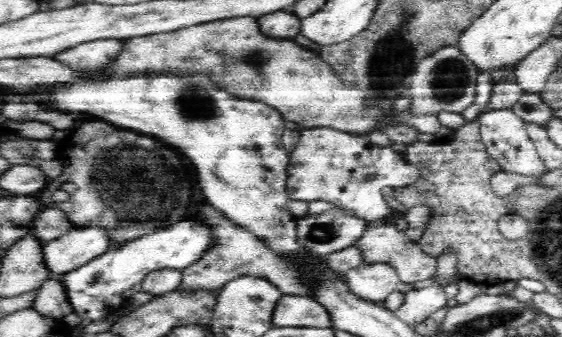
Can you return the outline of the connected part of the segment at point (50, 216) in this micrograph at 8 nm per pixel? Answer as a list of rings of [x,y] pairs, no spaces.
[[[43,207],[32,222],[32,232],[44,243],[57,240],[66,235],[75,226],[64,211],[52,207]]]

